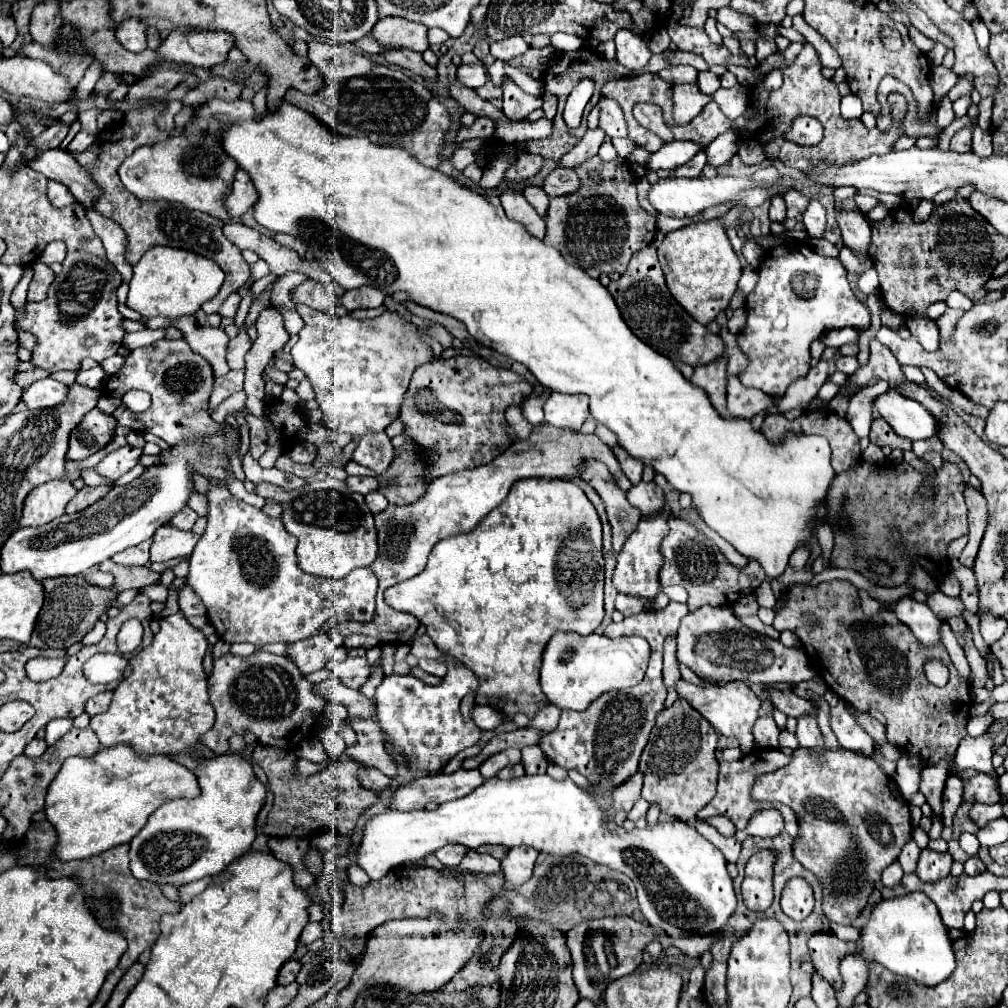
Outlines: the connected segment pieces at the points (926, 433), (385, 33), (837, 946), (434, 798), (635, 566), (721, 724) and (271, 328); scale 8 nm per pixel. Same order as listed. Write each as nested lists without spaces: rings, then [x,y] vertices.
[[[888,390],[872,400],[872,406],[894,428],[896,434],[910,440],[928,440],[936,436],[936,420],[916,400],[902,396],[896,390]]]
[[[388,16],[376,22],[376,26],[372,28],[372,38],[382,46],[382,50],[406,48],[424,52],[428,48],[426,32],[428,28],[424,28],[422,24],[412,24],[408,20]]]
[[[817,933],[808,940],[810,958],[814,968],[836,988],[842,988],[840,960],[848,954],[856,954],[856,942],[844,942],[832,933]]]
[[[458,770],[452,774],[434,774],[400,784],[390,802],[392,810],[420,810],[426,804],[442,804],[472,792],[484,782],[478,770]]]
[[[668,510],[660,512],[660,516],[652,516],[652,520],[640,520],[636,532],[626,540],[622,550],[616,556],[616,568],[614,568],[614,588],[628,596],[638,596],[642,600],[654,600],[660,592],[660,578],[658,572],[664,564],[664,556],[660,552],[660,544],[664,536],[668,534]]]
[[[686,680],[676,682],[676,692],[680,698],[688,700],[692,708],[696,708],[712,726],[724,736],[736,738],[740,742],[740,750],[746,754],[754,748],[754,736],[752,736],[752,726],[758,720],[758,708],[760,708],[760,698],[744,684],[744,682],[726,682],[726,684],[692,684]]]
[[[266,308],[258,322],[256,322],[258,338],[254,340],[252,348],[246,354],[246,382],[244,392],[248,394],[246,406],[254,416],[264,416],[266,402],[264,402],[264,380],[262,372],[266,364],[280,352],[286,342],[290,340],[290,334],[284,328],[282,316],[274,308]]]

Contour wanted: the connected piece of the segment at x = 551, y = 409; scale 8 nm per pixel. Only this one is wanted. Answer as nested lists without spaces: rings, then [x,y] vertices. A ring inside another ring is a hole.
[[[552,392],[544,406],[546,424],[562,428],[562,426],[582,426],[590,416],[588,396],[584,394],[562,394]]]

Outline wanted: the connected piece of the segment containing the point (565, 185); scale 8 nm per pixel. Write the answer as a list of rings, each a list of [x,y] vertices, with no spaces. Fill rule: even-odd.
[[[556,168],[544,182],[544,192],[554,198],[554,196],[566,196],[572,194],[580,188],[582,180],[578,178],[578,174],[574,170],[568,168]]]

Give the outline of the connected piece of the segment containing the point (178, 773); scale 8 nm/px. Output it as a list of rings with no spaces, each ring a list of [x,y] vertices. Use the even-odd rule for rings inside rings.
[[[116,746],[90,758],[68,758],[50,782],[44,806],[46,820],[58,834],[54,854],[62,862],[84,860],[130,842],[160,804],[174,798],[196,798],[198,792],[196,776],[168,756],[136,756],[132,748]]]

